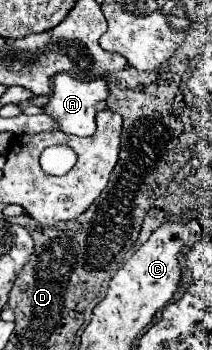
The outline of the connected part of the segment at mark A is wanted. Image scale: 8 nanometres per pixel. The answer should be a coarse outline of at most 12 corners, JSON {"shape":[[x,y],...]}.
{"shape":[[54,77],[42,111],[58,131],[90,137],[96,103],[108,97],[102,79]]}

